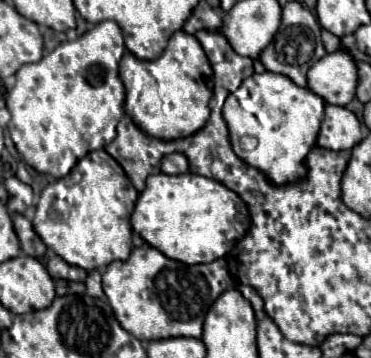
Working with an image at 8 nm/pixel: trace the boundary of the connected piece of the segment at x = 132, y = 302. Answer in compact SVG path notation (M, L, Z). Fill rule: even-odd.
M148 243L134 247L126 261L112 261L102 275L102 287L110 301L110 307L116 313L116 319L124 329L128 329L140 341L152 339L170 339L170 337L202 337L202 325L206 313L214 305L214 301L228 289L234 287L234 281L228 273L226 261L216 259L208 265L184 265L180 261L164 257L158 249L150 247Z

